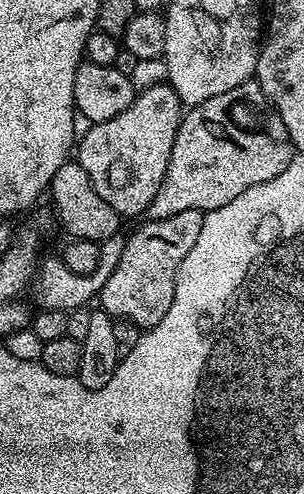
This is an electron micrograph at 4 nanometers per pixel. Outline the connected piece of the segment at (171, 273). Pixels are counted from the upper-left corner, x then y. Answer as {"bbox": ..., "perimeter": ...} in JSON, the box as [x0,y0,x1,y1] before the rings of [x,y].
{"bbox":[97,210,204,330],"perimeter":[[[204,210],[177,211],[177,215],[169,215],[169,219],[160,221],[148,220],[132,237],[128,236],[123,242],[121,259],[117,267],[113,267],[113,275],[105,283],[105,287],[99,292],[97,301],[102,312],[109,314],[112,319],[131,321],[138,325],[140,330],[152,329],[161,319],[165,319],[165,311],[169,311],[169,303],[173,303],[173,291],[177,283],[177,271],[181,263],[185,263],[185,255],[197,243],[197,235],[201,235],[201,223],[203,222]]]}

